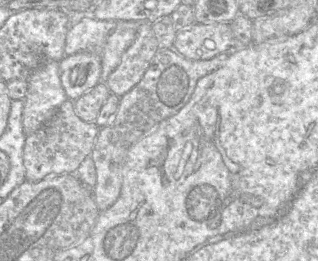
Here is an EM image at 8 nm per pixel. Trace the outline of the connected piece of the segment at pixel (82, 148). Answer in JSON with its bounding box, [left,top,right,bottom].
[23,101,99,182]

